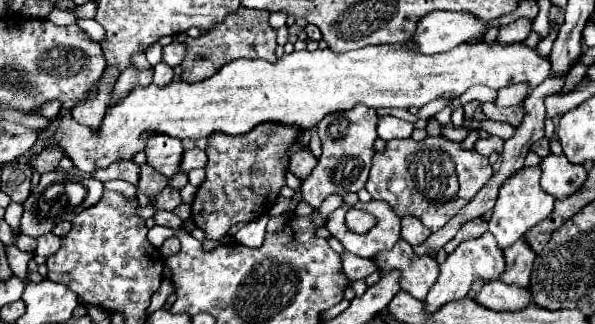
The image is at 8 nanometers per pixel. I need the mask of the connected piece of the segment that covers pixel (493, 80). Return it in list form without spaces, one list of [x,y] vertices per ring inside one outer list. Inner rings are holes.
[[[462,43],[450,51],[434,53],[434,55],[414,53],[406,49],[406,45],[376,45],[376,47],[364,47],[358,51],[346,51],[346,53],[334,53],[332,49],[316,49],[316,51],[304,49],[304,51],[294,51],[290,55],[284,55],[274,63],[268,63],[262,59],[234,59],[226,63],[222,69],[218,69],[212,77],[198,83],[172,81],[166,87],[158,87],[154,83],[148,87],[136,85],[124,99],[108,105],[106,115],[98,129],[78,123],[72,117],[72,109],[66,105],[58,115],[56,131],[44,141],[44,149],[58,147],[64,153],[64,157],[72,159],[78,171],[94,173],[96,169],[108,167],[116,161],[134,159],[136,153],[146,149],[146,139],[142,137],[144,133],[162,133],[178,139],[186,139],[186,137],[200,139],[200,137],[210,137],[212,133],[244,135],[260,123],[280,123],[286,127],[296,125],[298,129],[312,129],[328,113],[346,111],[358,103],[364,103],[372,109],[424,107],[426,103],[440,97],[460,97],[472,85],[488,85],[498,91],[502,87],[526,81],[530,83],[530,89],[534,89],[546,77],[550,77],[550,73],[552,73],[550,61],[538,57],[536,49],[528,49],[524,43],[518,43],[518,45],[494,43],[492,47],[488,47],[486,43],[476,43],[476,45]]]

